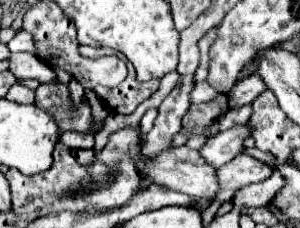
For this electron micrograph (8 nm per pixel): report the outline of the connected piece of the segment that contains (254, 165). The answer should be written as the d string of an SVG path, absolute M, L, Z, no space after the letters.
M237 154L231 162L227 162L225 166L221 166L215 174L217 174L217 182L219 182L219 194L217 198L221 198L221 202L231 200L233 194L253 182L263 182L271 176L271 168L259 160L255 160L249 154Z

